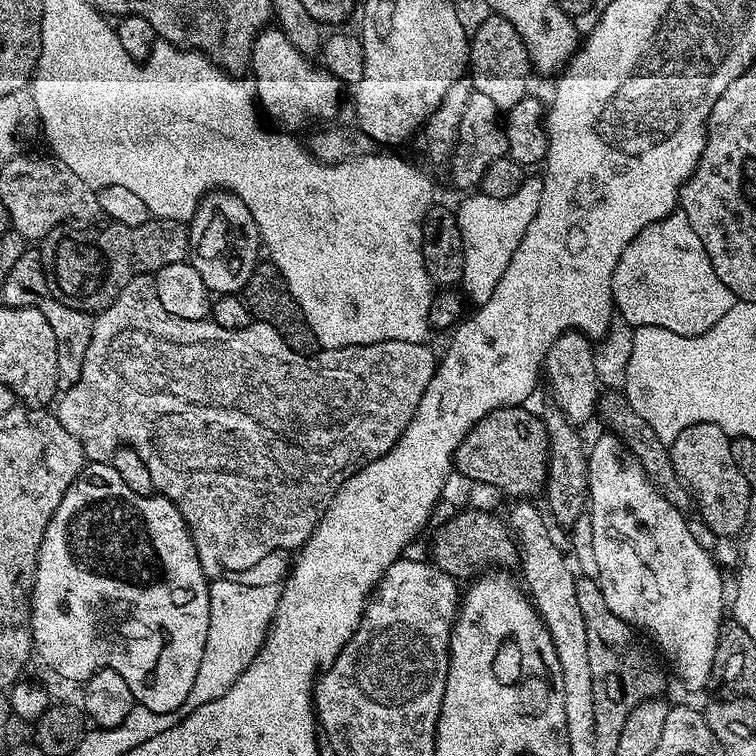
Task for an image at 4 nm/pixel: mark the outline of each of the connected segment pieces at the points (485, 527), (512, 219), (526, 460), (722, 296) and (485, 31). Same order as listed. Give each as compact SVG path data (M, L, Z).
M465 507L465 512L452 516L436 532L432 540L431 563L441 568L446 574L457 578L472 578L489 566L499 566L508 570L517 563L518 549L513 533L507 523L500 520L491 511L483 508Z
M483 194L468 196L455 209L456 221L462 230L464 243L464 279L462 292L473 305L479 306L487 302L490 294L494 294L494 286L498 286L498 278L502 278L502 270L510 266L510 258L514 250L518 250L520 235L532 221L533 201L520 201L520 198L490 198Z
M513 406L511 408L499 408L486 418L482 418L476 425L468 431L466 438L456 451L454 468L457 473L468 479L468 482L481 482L491 484L493 488L501 493L509 492L512 498L520 498L525 495L524 488L538 489L545 483L548 474L549 446L547 428L543 419L539 415L535 416L532 412L527 412L527 407Z
M679 210L672 212L664 220L646 226L646 230L631 240L622 250L618 258L616 275L614 277L614 308L626 323L632 324L633 329L642 326L662 326L666 330L674 330L674 334L683 336L697 336L702 334L700 328L710 330L718 322L716 316L724 312L724 304L728 304L728 292L720 288L718 274L714 274L714 266L710 266L710 258L706 254L706 246L702 245L702 238L696 240L698 234L692 236L694 226L688 228L690 218Z
M488 14L477 26L476 32L474 28L470 36L468 59L473 89L486 94L486 98L493 100L494 106L507 110L529 95L528 79L534 76L534 69L518 30L514 30L514 26L506 18Z

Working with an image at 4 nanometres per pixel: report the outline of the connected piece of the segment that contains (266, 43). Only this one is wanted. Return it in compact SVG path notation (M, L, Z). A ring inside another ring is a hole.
M269 26L264 28L259 34L256 35L254 38L254 42L252 43L252 58L250 61L250 76L251 79L254 81L254 87L256 90L256 99L258 101L259 107L262 109L263 115L265 117L268 116L270 119L273 120L275 127L277 129L283 130L289 134L300 134L300 131L303 130L303 128L311 129L313 126L311 124L316 124L319 122L319 120L328 120L324 122L332 122L335 120L332 120L335 118L336 115L340 112L340 91L342 91L342 85L340 83L340 80L338 78L334 78L334 74L330 74L329 72L324 71L323 67L317 66L316 68L314 65L312 65L313 61L309 59L309 57L304 56L301 52L298 51L298 49L295 48L295 46L288 41L286 38L286 34L282 31L280 31L279 27L276 26Z

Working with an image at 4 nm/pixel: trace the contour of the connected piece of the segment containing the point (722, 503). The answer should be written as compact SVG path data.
M698 422L694 426L686 426L686 430L682 430L682 434L678 434L678 438L674 438L674 442L670 445L674 470L692 492L697 511L698 508L700 510L699 517L720 538L726 538L732 534L739 535L744 530L740 520L750 518L750 496L754 494L746 478L738 470L738 466L734 466L734 454L730 454L732 442L733 437L724 432L722 426L714 426L710 422Z

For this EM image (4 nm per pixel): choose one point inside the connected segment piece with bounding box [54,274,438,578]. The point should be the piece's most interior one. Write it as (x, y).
(251, 440)

